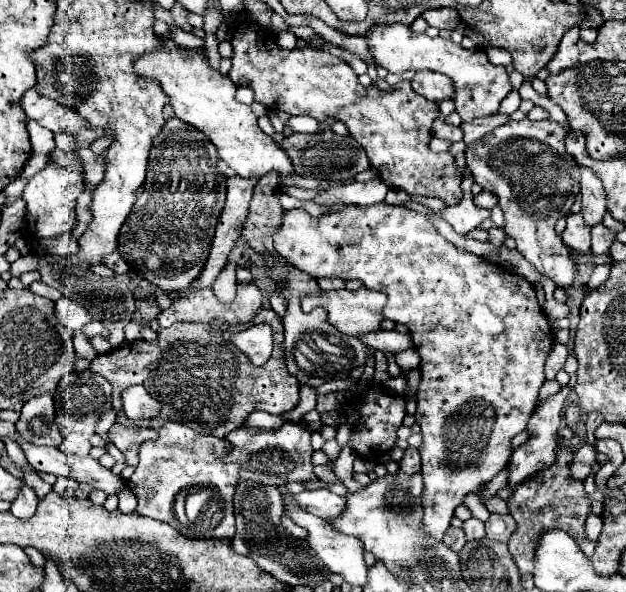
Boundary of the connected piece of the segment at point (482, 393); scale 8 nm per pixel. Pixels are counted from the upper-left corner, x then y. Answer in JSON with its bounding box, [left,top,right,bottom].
[273,201,553,543]

